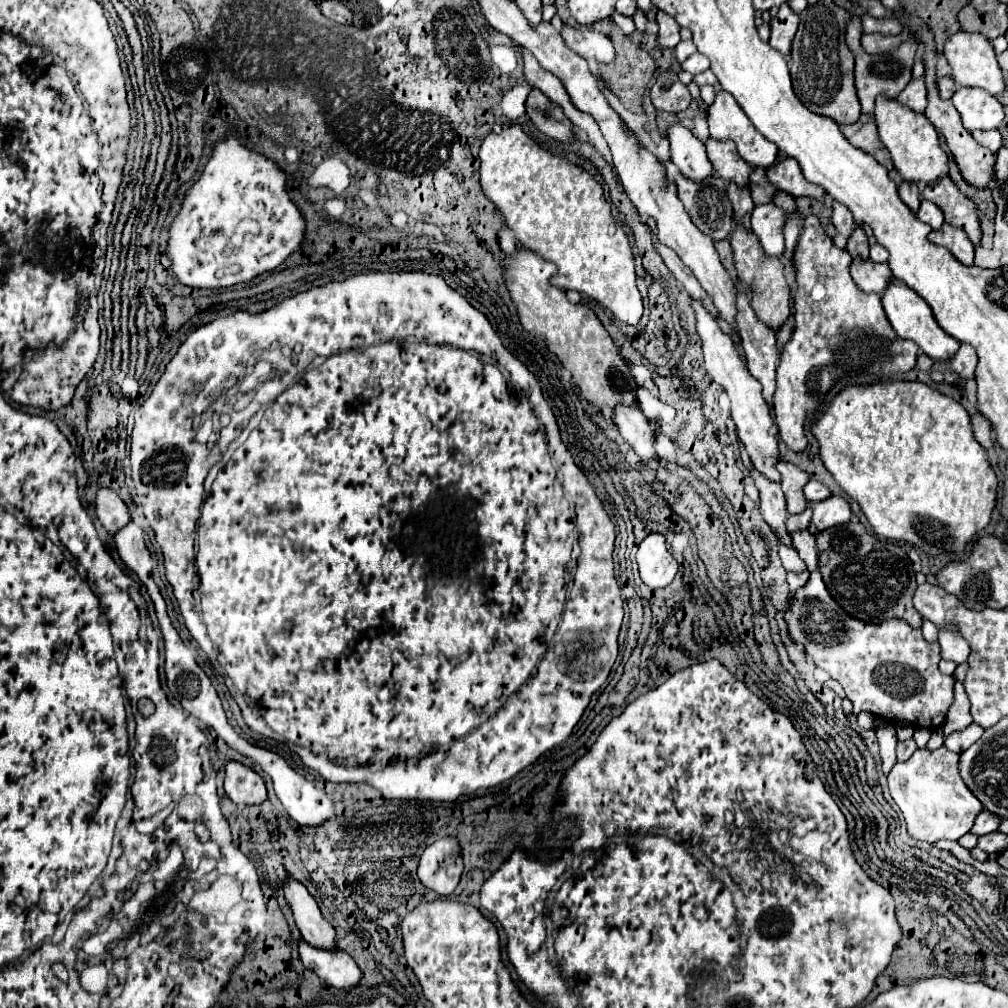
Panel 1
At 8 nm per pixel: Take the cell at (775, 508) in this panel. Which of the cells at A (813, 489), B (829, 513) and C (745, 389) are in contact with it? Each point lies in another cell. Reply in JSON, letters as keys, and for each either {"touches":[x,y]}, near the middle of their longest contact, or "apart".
{"A":"apart","B":"apart","C":{"touches":[765,476]}}

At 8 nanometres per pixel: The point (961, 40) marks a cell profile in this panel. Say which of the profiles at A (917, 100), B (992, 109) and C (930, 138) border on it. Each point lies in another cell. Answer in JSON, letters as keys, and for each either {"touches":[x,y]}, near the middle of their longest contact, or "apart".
{"A":"apart","B":{"touches":[978,87]},"C":"apart"}

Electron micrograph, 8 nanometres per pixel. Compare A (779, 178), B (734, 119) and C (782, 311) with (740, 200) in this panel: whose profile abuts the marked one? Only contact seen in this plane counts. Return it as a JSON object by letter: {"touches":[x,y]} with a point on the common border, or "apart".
{"A":"apart","B":"apart","C":{"touches":[743,225]}}

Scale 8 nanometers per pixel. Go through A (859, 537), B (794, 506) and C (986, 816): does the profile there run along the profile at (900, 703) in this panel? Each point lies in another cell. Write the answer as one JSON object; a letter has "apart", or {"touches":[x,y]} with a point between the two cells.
{"A":{"touches":[859,618]},"B":"apart","C":"apart"}

